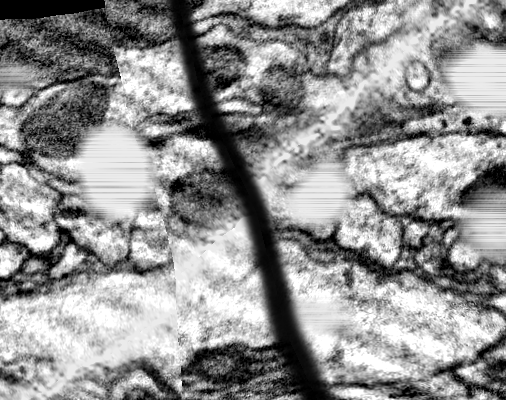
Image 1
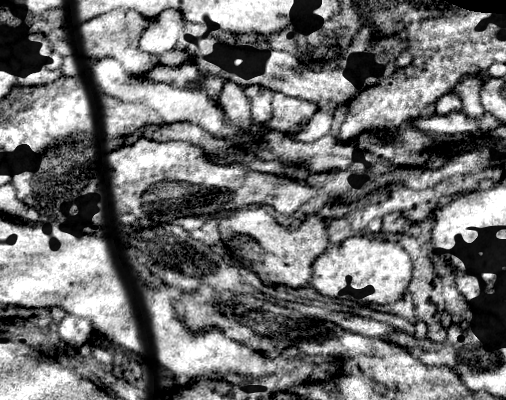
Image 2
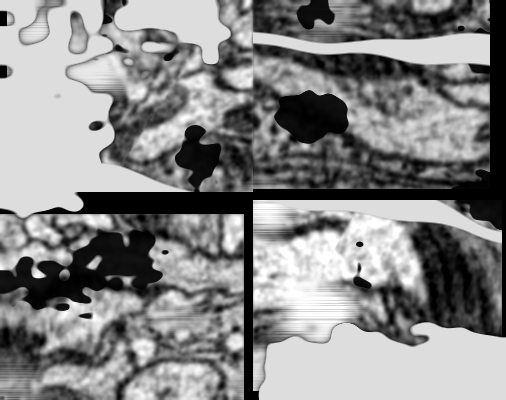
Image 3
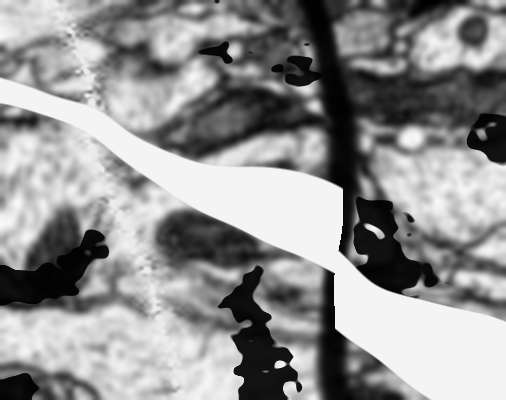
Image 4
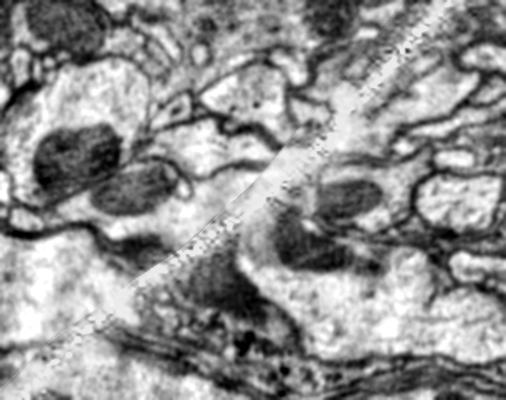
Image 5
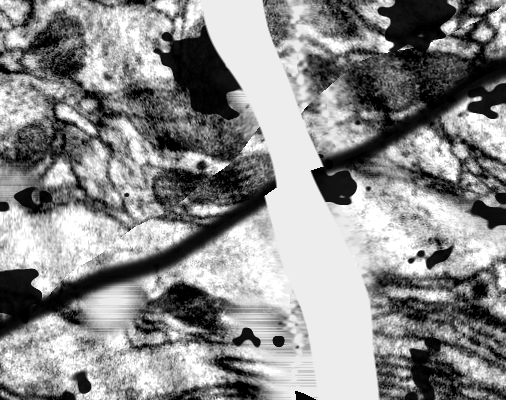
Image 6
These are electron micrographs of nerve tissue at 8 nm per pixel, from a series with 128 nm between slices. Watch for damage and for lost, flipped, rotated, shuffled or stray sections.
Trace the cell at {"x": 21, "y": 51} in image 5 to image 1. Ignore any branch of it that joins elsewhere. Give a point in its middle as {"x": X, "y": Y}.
{"x": 76, "y": 127}

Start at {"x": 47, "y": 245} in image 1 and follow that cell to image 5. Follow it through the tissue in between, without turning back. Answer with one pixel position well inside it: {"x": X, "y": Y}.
{"x": 57, "y": 143}

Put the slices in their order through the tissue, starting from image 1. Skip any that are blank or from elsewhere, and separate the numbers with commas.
1, 6, 4, 2, 3, 5

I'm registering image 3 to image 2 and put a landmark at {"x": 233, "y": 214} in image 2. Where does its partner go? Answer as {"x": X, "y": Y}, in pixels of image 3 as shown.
{"x": 44, "y": 370}

